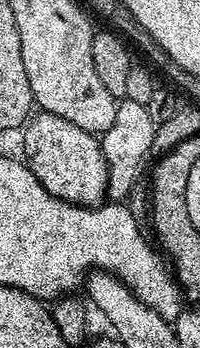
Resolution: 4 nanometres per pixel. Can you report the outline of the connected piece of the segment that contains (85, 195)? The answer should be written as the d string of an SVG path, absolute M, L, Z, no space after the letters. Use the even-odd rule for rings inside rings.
M38 111L30 115L21 134L21 144L25 147L24 163L29 165L31 174L35 174L35 178L43 186L43 190L47 190L47 194L81 207L98 207L104 201L109 189L109 170L106 159L103 158L100 141L94 133L59 118L59 114Z

